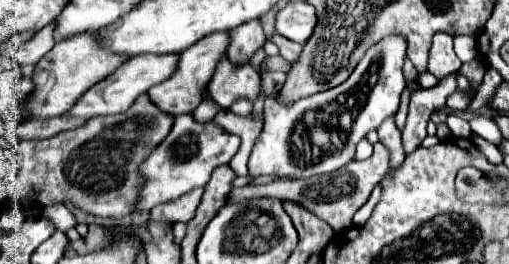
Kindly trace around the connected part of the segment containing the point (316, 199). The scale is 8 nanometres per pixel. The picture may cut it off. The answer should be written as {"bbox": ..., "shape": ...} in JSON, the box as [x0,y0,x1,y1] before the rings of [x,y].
{"bbox":[226,141,390,233],"shape":[[[380,141],[374,143],[374,155],[366,161],[350,161],[350,165],[344,165],[342,169],[328,173],[328,175],[318,175],[318,177],[310,177],[310,179],[298,179],[298,181],[274,181],[268,185],[254,185],[254,187],[236,187],[228,193],[226,205],[232,203],[242,203],[248,199],[256,199],[256,197],[272,197],[278,201],[292,201],[296,205],[302,205],[304,209],[308,209],[310,213],[318,215],[320,219],[324,219],[336,233],[344,231],[348,227],[352,227],[352,217],[354,213],[368,201],[372,189],[378,185],[378,181],[382,179],[382,173],[388,171],[390,165],[390,151],[386,149],[386,145],[382,145]]]}

